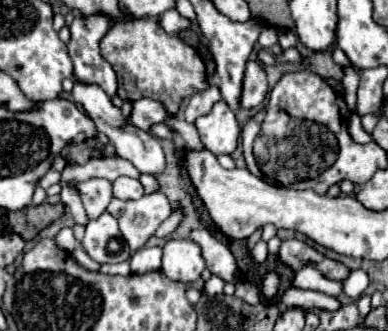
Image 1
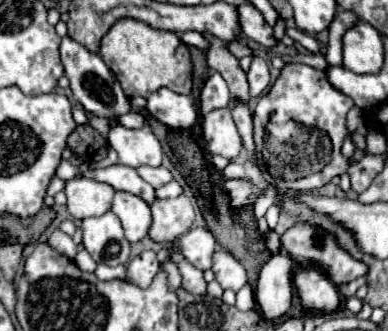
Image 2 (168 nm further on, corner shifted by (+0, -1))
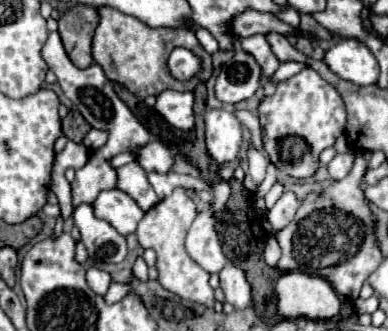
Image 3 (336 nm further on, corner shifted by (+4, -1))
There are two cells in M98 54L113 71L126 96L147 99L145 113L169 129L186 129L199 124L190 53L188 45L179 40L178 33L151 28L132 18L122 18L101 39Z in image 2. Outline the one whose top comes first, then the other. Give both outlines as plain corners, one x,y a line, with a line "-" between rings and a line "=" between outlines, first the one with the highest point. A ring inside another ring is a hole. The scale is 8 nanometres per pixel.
122,18
111,26
100,42
98,54
113,71
124,94
147,99
159,88
169,88
176,94
193,95
193,66
188,45
179,40
178,33
151,28
145,22
=
166,87
148,96
144,109
169,129
191,128
200,120
195,96
176,94

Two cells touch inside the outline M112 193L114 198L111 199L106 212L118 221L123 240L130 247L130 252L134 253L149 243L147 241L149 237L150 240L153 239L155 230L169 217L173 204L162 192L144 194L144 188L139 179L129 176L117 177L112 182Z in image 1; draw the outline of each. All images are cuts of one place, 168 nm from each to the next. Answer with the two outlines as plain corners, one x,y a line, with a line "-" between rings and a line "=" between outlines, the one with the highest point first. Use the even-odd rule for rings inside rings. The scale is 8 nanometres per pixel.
122,176
112,182
112,193
117,199
136,200
144,195
144,188
139,179
=
162,192
144,194
136,200
111,199
106,212
118,221
124,242
134,253
153,239
155,230
169,217
173,208

